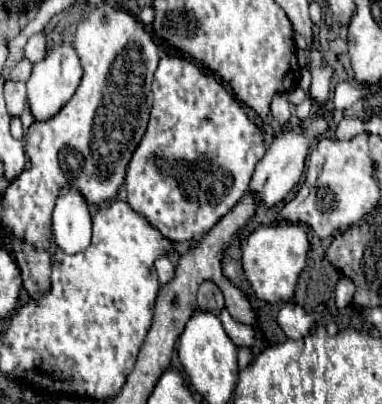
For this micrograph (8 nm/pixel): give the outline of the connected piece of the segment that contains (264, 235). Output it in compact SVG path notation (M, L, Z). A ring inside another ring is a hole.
M277 224L277 226L261 226L253 230L243 248L243 270L245 276L257 292L261 288L261 300L265 302L287 302L293 298L297 278L305 268L305 254L309 252L309 240L305 230L299 224Z

